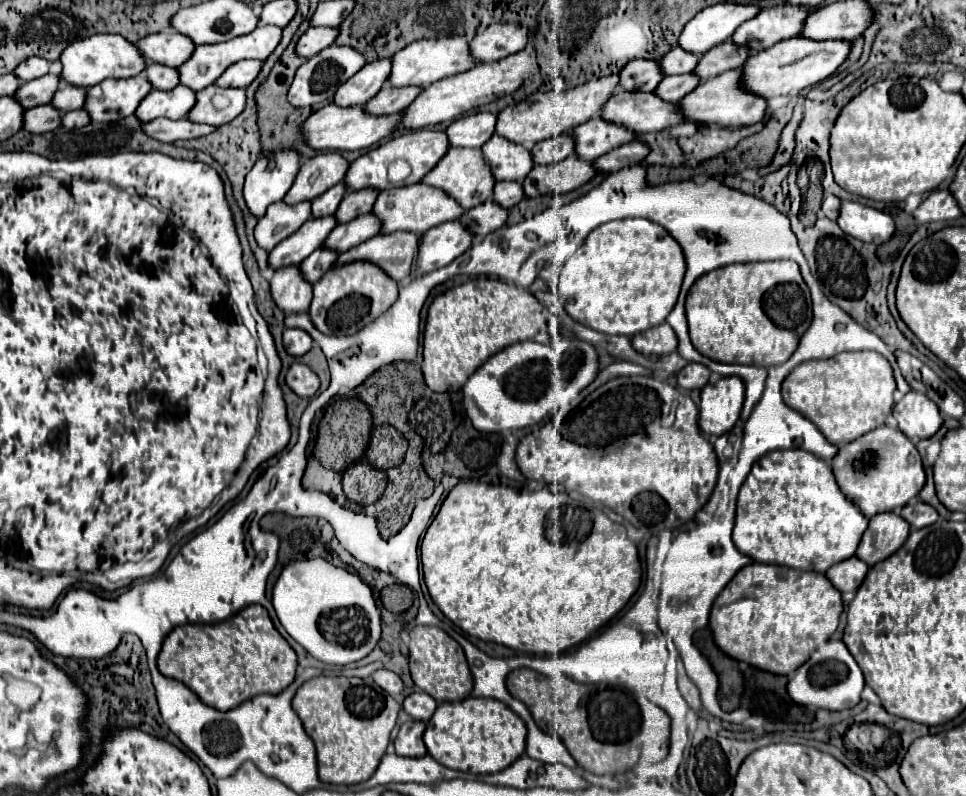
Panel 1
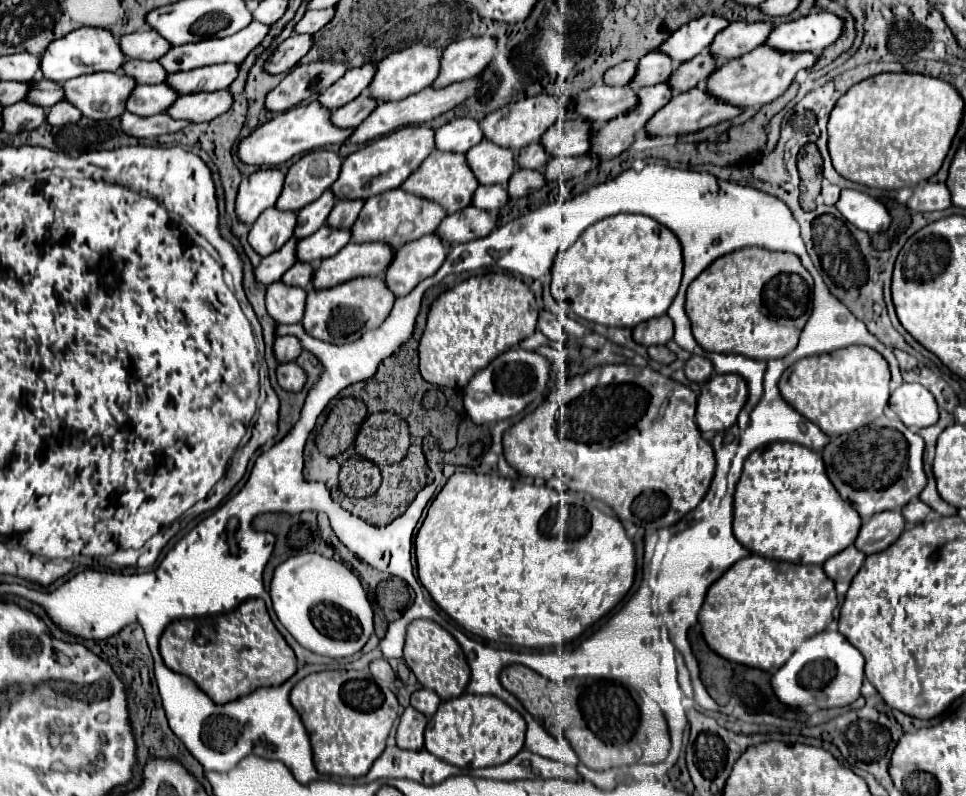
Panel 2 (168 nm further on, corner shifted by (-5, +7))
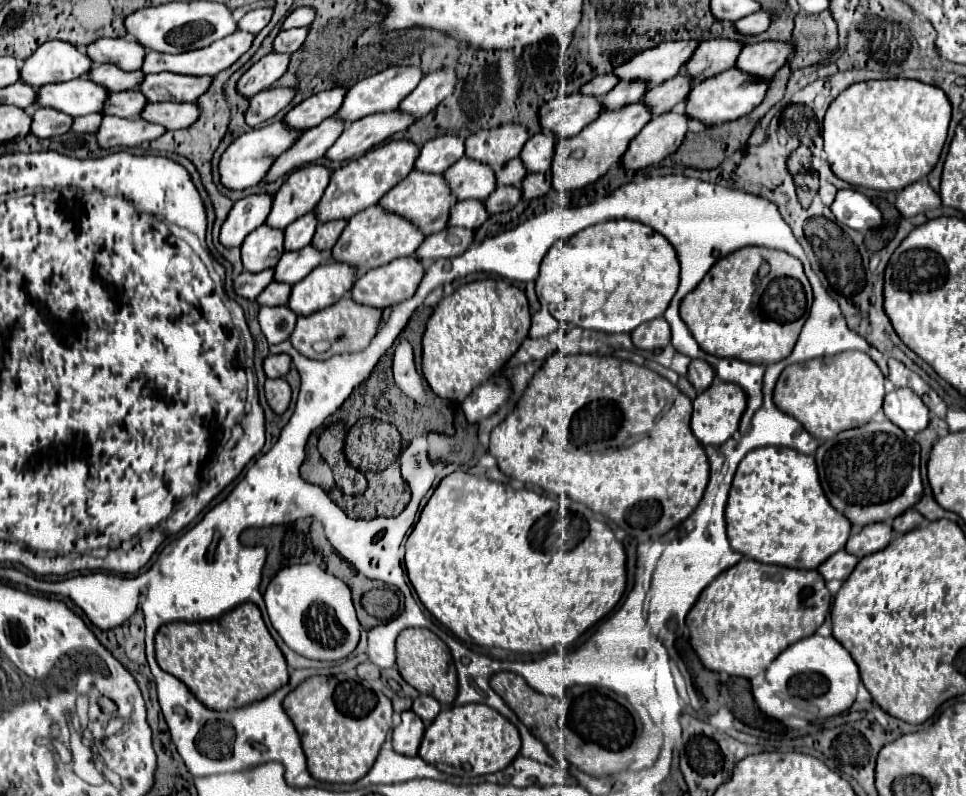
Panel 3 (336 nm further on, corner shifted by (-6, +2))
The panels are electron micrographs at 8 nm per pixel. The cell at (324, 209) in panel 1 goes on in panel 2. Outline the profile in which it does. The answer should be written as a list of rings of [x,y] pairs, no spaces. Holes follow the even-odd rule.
[[[327,190],[317,202],[313,202],[313,206],[305,206],[305,210],[301,210],[301,214],[297,214],[297,228],[295,228],[293,236],[297,240],[301,240],[301,238],[317,232],[325,224],[333,204],[335,204],[335,198]]]

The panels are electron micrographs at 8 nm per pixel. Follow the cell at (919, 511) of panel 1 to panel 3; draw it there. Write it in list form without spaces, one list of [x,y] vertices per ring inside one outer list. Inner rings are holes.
[[[910,509],[910,511],[906,511],[904,515],[900,515],[900,517],[894,521],[894,533],[896,533],[896,535],[902,535],[902,533],[918,527],[922,521],[924,521],[924,517],[922,517],[916,509]]]

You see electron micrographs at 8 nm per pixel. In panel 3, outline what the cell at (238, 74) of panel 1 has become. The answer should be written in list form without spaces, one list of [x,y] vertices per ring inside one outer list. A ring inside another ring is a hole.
[[[156,73],[146,75],[140,91],[146,95],[150,103],[156,101],[178,101],[178,103],[194,103],[198,101],[208,89],[214,77],[192,77],[192,75],[174,75],[174,73]]]

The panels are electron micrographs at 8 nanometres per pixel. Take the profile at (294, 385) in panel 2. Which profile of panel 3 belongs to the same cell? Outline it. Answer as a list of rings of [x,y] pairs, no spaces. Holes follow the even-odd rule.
[[[268,379],[266,381],[266,399],[270,407],[280,415],[288,409],[292,399],[292,389],[286,379]]]

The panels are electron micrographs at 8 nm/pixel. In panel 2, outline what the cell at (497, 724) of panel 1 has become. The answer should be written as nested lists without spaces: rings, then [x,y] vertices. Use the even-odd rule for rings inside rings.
[[[463,694],[441,702],[425,728],[425,750],[459,768],[487,768],[505,764],[525,742],[525,720],[513,708],[493,696]]]

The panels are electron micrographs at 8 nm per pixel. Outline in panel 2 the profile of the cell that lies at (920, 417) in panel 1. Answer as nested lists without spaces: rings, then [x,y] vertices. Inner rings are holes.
[[[901,384],[895,392],[891,392],[889,408],[909,428],[927,428],[939,418],[939,406],[933,394],[929,394],[929,390],[921,384]]]

